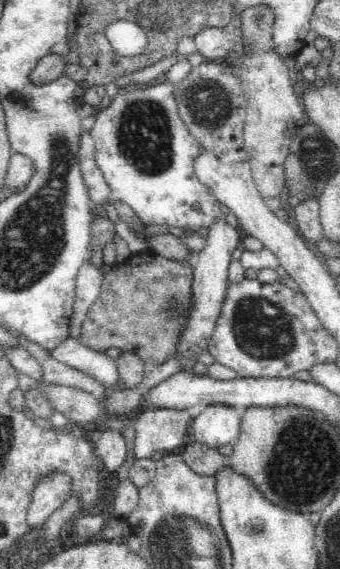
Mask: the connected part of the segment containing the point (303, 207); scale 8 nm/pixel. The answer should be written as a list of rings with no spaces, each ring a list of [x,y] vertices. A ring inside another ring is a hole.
[[[284,185],[284,189],[280,191],[278,199],[283,209],[290,211],[292,214],[292,223],[295,229],[308,241],[310,246],[318,243],[322,233],[322,224],[319,220],[319,200],[308,199],[302,201],[296,207],[292,207],[289,203],[288,187]]]

